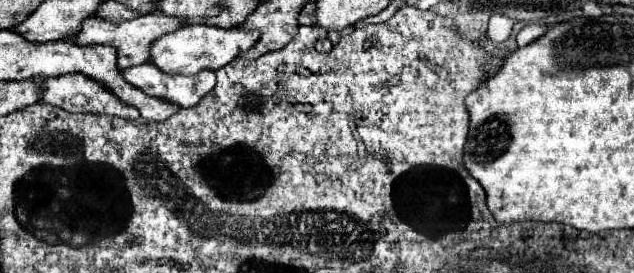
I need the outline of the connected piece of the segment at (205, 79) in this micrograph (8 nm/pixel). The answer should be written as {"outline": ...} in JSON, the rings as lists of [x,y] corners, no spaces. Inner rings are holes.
{"outline":[[[151,62],[123,70],[123,78],[147,96],[173,102],[181,108],[193,108],[215,88],[215,72],[203,70],[195,76],[171,76],[159,72]]]}

